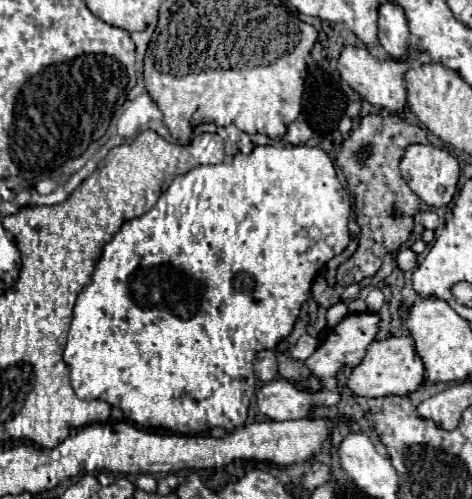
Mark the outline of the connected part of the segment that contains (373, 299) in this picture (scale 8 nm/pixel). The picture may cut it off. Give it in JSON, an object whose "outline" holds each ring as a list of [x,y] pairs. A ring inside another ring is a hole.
{"outline":[[[374,288],[370,294],[368,294],[368,298],[366,298],[366,304],[368,304],[368,310],[372,312],[372,314],[376,314],[382,306],[384,306],[384,292],[380,290],[380,288]]]}

